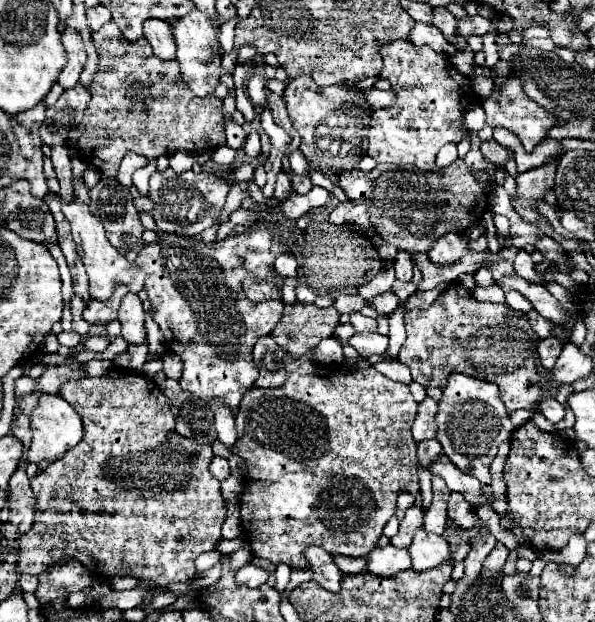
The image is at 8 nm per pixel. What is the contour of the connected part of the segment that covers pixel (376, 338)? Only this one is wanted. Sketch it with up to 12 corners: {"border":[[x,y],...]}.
{"border":[[361,332],[349,338],[363,358],[383,354],[389,336]]}

